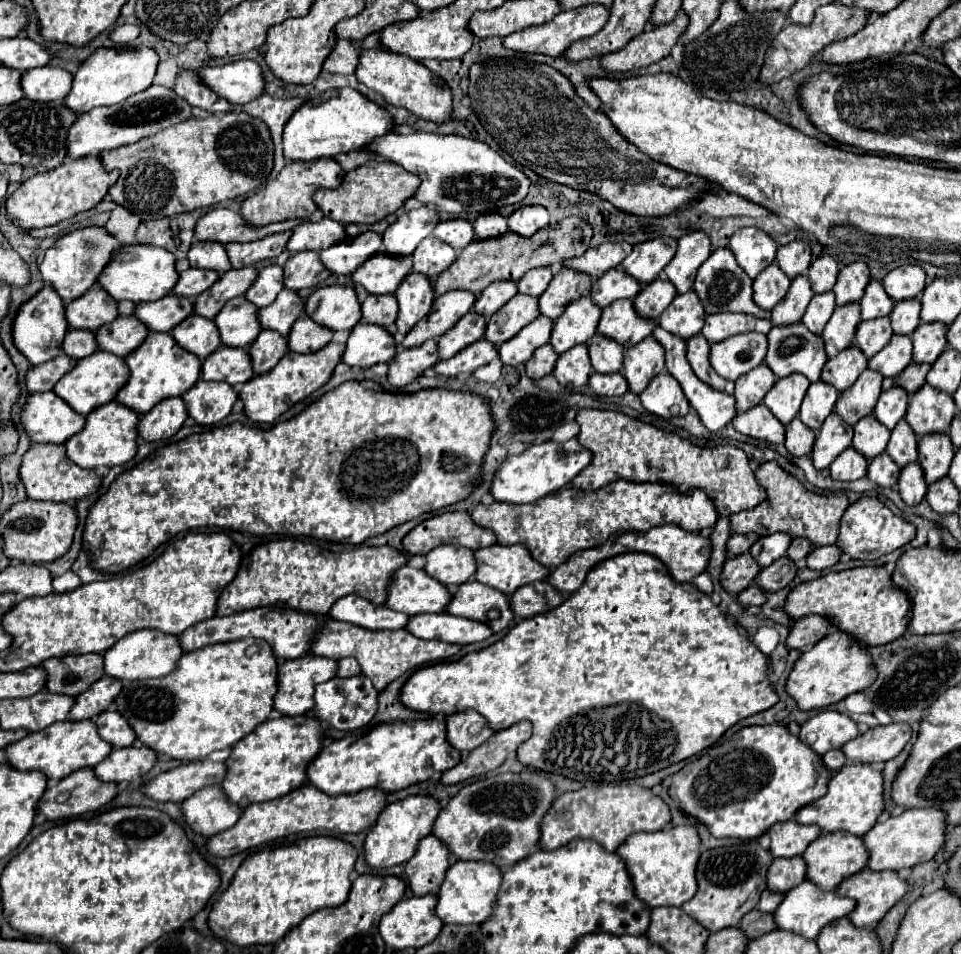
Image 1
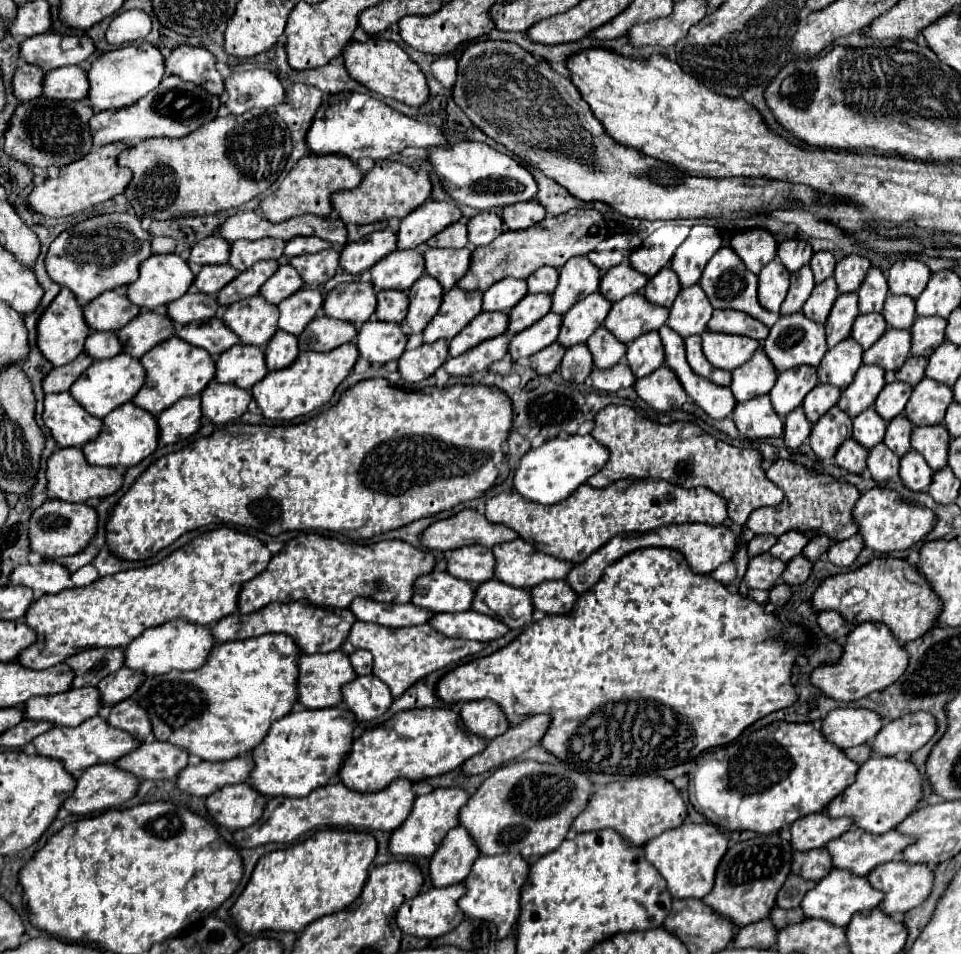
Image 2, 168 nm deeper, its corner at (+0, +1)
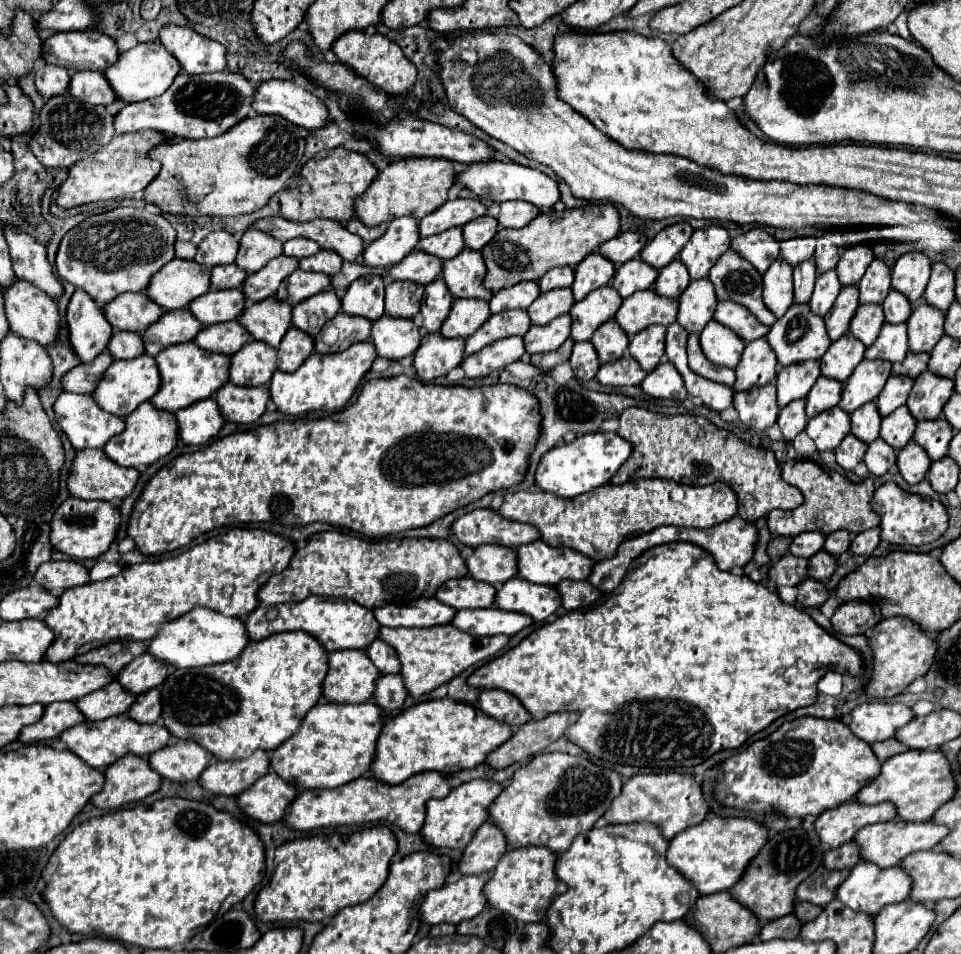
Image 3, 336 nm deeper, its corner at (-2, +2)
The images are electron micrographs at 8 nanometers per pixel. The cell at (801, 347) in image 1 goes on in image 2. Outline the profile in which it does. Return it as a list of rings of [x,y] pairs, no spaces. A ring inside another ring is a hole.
[[[802,312],[796,314],[782,314],[778,318],[778,322],[770,328],[768,338],[762,342],[764,352],[768,354],[768,358],[772,360],[772,364],[776,366],[778,372],[790,370],[794,366],[818,366],[820,360],[824,358],[828,346],[826,346],[826,334],[824,334],[824,324],[818,324],[810,318],[806,318]]]

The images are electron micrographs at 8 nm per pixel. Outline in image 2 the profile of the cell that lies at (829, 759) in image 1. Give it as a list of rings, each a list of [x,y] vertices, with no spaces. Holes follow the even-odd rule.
[[[866,742],[866,744],[862,744],[862,746],[854,746],[854,748],[850,748],[850,750],[846,750],[846,754],[854,760],[854,762],[858,762],[858,764],[864,764],[866,760],[870,760],[872,758],[872,746]]]

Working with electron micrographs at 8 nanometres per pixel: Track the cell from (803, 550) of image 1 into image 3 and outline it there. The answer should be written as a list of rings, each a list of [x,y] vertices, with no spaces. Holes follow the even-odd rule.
[[[834,531],[826,537],[826,543],[824,543],[824,551],[832,553],[832,555],[840,555],[840,553],[844,553],[842,549],[848,549],[848,547],[850,547],[848,531]]]

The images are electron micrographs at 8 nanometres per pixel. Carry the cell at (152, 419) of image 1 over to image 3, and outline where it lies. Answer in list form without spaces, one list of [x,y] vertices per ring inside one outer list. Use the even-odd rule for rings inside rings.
[[[210,397],[196,401],[194,405],[184,407],[174,415],[178,421],[178,435],[188,445],[206,443],[224,425],[224,417],[218,413],[218,405]]]

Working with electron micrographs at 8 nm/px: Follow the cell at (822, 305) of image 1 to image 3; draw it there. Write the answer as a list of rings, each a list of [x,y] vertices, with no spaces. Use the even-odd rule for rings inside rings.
[[[828,271],[828,273],[818,275],[812,299],[808,301],[808,307],[812,307],[812,313],[824,317],[832,309],[836,297],[840,293],[840,289],[842,289],[842,285],[838,281],[836,271]]]

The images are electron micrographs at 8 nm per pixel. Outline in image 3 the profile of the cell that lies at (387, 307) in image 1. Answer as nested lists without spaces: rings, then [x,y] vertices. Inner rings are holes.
[[[394,281],[386,287],[386,315],[414,317],[420,309],[424,289],[412,281]]]

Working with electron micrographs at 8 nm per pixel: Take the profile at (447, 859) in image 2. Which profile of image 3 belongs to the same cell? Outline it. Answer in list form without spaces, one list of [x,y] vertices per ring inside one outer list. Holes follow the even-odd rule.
[[[486,821],[484,825],[480,825],[472,841],[462,851],[462,857],[458,861],[458,871],[462,875],[488,873],[506,851],[508,847],[506,847],[504,835],[496,825]]]

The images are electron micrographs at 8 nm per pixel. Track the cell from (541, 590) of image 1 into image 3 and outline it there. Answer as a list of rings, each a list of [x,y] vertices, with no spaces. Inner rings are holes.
[[[562,581],[556,589],[560,593],[560,601],[566,611],[588,607],[602,595],[588,581]]]

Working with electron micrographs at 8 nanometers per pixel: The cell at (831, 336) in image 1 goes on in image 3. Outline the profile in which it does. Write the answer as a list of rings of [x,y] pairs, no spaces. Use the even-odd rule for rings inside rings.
[[[850,285],[850,287],[842,287],[834,307],[826,313],[824,321],[826,321],[826,329],[828,329],[828,337],[832,341],[836,341],[838,337],[846,335],[850,329],[850,321],[858,309],[858,287]]]

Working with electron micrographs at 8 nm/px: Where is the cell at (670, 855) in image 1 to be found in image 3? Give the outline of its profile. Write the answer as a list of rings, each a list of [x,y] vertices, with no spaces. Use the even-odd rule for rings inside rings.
[[[710,817],[700,825],[688,827],[670,839],[666,859],[688,879],[702,895],[712,895],[728,891],[744,873],[748,861],[762,849],[768,839],[766,827],[754,823],[752,819],[720,819]]]

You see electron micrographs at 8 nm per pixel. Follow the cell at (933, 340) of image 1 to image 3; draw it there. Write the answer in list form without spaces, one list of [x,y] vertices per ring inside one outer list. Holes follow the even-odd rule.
[[[920,303],[910,319],[908,325],[908,345],[914,353],[930,353],[934,345],[944,335],[944,313],[936,311],[928,303]]]

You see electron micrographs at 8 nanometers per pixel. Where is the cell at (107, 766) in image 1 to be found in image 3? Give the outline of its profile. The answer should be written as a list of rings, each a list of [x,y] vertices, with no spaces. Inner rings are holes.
[[[180,739],[148,755],[150,767],[170,781],[196,781],[210,759],[212,755],[206,749],[188,739]]]

